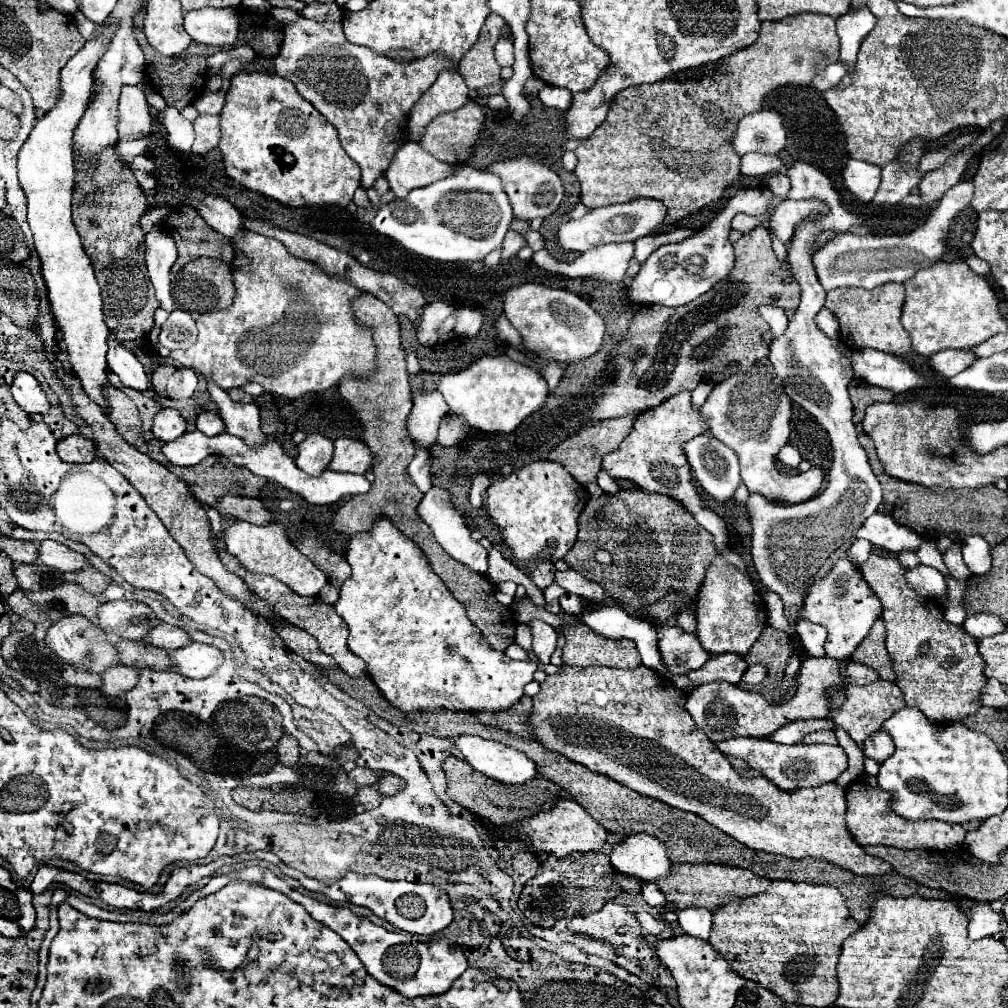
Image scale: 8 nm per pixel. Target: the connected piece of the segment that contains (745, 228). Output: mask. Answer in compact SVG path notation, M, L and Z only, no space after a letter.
M767 209L765 213L761 213L761 215L755 215L755 217L753 217L753 215L739 213L739 215L735 215L735 217L733 217L733 223L731 223L731 227L733 227L733 229L737 229L739 233L747 235L747 233L751 233L755 227L763 225L765 221L769 221L771 213L773 213L773 209Z

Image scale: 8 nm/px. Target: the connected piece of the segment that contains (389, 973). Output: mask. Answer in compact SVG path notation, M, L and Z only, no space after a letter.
M245 867L241 871L233 871L227 875L215 875L211 877L211 883L207 883L203 889L197 889L189 899L185 899L181 905L191 907L197 899L211 895L215 891L219 891L221 887L225 887L231 881L249 881L249 883L257 883L269 889L275 889L283 895L287 895L289 899L293 899L295 903L303 905L303 909L319 923L327 925L329 929L333 929L335 933L339 933L349 947L357 953L357 957L361 959L361 963L365 965L367 973L371 977L375 977L379 983L395 989L397 993L413 999L413 997L427 997L427 995L441 995L445 991L449 991L449 987L453 985L453 981L463 975L463 971L469 967L467 959L463 957L463 951L459 949L459 945L455 945L453 941L447 939L435 939L429 943L421 943L415 941L409 933L391 933L375 923L371 923L365 917L357 917L349 907L331 907L325 903L319 903L311 897L301 895L299 891L291 889L283 879L279 879L275 873L271 873L269 869L261 869L261 867Z

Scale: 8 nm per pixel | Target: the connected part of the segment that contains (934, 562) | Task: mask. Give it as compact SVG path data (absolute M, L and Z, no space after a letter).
M923 539L923 543L921 543L919 549L917 549L917 557L919 557L921 565L935 567L935 569L941 571L943 575L947 575L947 567L943 565L943 557L941 557L941 553L939 553L935 541L927 541L927 539Z

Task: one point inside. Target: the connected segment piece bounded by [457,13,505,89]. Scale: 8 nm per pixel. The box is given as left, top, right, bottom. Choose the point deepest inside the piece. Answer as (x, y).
(479, 68)

